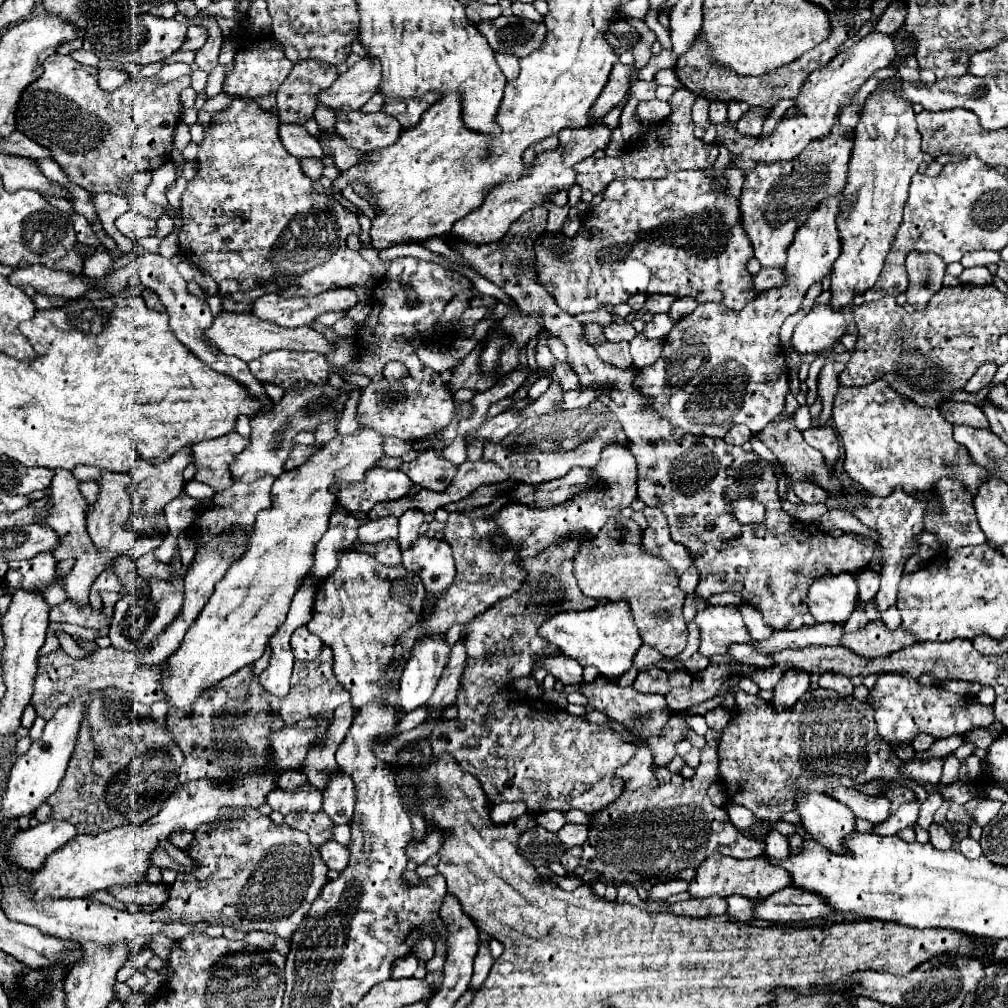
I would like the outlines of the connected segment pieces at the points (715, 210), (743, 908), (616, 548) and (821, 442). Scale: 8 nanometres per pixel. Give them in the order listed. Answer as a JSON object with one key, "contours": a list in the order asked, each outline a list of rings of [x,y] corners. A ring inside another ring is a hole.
{"contours":[[[[701,170],[701,172],[677,172],[677,174],[671,174],[667,178],[661,178],[661,180],[633,180],[633,178],[619,178],[619,180],[613,180],[607,188],[605,188],[605,196],[603,200],[593,206],[585,218],[583,218],[583,224],[579,228],[579,232],[573,236],[573,238],[567,238],[565,234],[557,232],[541,232],[537,238],[535,238],[535,252],[537,252],[537,274],[539,274],[539,282],[547,288],[547,292],[555,298],[557,306],[561,306],[563,310],[567,310],[567,314],[579,314],[579,312],[591,312],[591,310],[597,310],[597,308],[603,308],[603,306],[617,306],[621,302],[627,302],[633,294],[669,294],[669,296],[675,296],[675,298],[685,298],[685,296],[691,296],[691,298],[697,298],[699,302],[719,302],[723,304],[725,308],[731,308],[731,310],[739,310],[743,308],[747,302],[751,302],[761,290],[757,290],[753,286],[753,280],[751,280],[751,274],[747,270],[747,262],[753,258],[753,248],[751,248],[751,242],[747,240],[747,234],[743,232],[743,224],[741,224],[741,212],[739,212],[739,204],[733,204],[733,198],[727,194],[727,188],[719,188],[715,184],[715,174],[711,170]],[[551,248],[563,252],[563,256],[553,256],[551,254]]],[[[729,896],[727,898],[727,914],[733,920],[741,920],[741,922],[753,922],[755,916],[751,916],[751,912],[755,912],[755,900],[747,898],[747,896]]],[[[613,516],[591,540],[589,544],[581,544],[581,548],[575,554],[575,578],[579,582],[579,588],[583,594],[593,596],[593,598],[605,598],[609,602],[617,600],[627,600],[633,610],[633,620],[639,628],[639,634],[645,644],[655,646],[663,656],[675,658],[681,654],[687,646],[687,626],[683,618],[683,604],[685,604],[685,592],[679,588],[679,576],[675,570],[665,562],[659,560],[659,556],[651,556],[651,552],[643,552],[641,546],[643,540],[643,530],[639,528],[637,522],[625,516]]],[[[827,424],[827,426],[821,426],[821,428],[809,428],[803,432],[805,440],[809,446],[817,448],[823,458],[825,458],[825,466],[833,468],[837,458],[839,458],[839,438],[837,438],[837,432]]]]}

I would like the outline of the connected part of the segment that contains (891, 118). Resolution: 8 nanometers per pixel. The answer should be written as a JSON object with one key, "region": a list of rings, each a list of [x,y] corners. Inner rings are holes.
{"region":[[[875,90],[863,108],[853,138],[853,154],[849,162],[849,176],[845,194],[857,194],[857,202],[847,208],[847,216],[839,224],[843,250],[831,270],[831,308],[843,310],[857,294],[865,294],[883,270],[885,258],[895,242],[895,232],[903,220],[903,206],[911,176],[921,164],[935,162],[935,156],[921,152],[921,136],[915,124],[911,102],[899,98],[893,90]]]}

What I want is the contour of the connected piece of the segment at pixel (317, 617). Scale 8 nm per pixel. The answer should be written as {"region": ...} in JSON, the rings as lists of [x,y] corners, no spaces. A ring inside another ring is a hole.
{"region":[[[347,550],[339,556],[339,568],[319,584],[315,612],[307,628],[317,634],[335,656],[333,672],[351,692],[353,706],[359,708],[375,698],[375,690],[397,690],[385,680],[385,666],[393,662],[397,638],[419,620],[423,612],[423,582],[403,566],[379,564],[373,556]]]}

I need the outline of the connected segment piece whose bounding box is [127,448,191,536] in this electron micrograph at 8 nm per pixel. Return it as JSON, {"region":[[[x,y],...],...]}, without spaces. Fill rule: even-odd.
{"region":[[[181,448],[179,452],[175,452],[173,456],[169,456],[163,462],[147,462],[147,460],[139,460],[135,464],[135,468],[129,472],[131,474],[131,484],[129,484],[129,494],[133,500],[133,508],[131,508],[131,518],[129,518],[129,528],[133,528],[139,536],[145,534],[145,530],[153,528],[161,532],[161,524],[155,524],[155,516],[159,512],[163,512],[165,504],[171,502],[173,498],[177,498],[185,486],[183,482],[183,470],[187,468],[187,464],[191,462],[191,448]]]}

